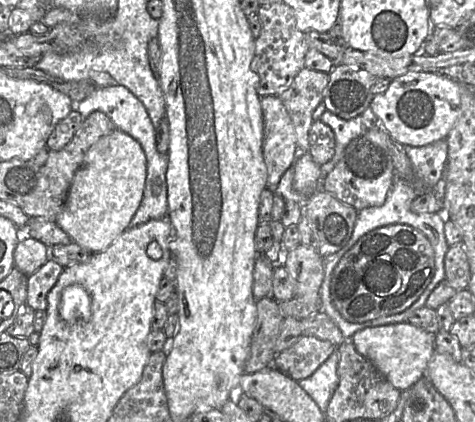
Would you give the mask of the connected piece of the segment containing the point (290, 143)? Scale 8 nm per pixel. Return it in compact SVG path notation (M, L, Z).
M278 95L261 97L261 108L264 121L263 157L267 167L267 188L274 192L283 174L295 162L297 137L292 120Z

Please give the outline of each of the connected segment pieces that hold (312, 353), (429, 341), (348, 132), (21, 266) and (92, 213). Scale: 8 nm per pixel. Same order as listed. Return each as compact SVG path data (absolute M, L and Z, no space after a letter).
M301 336L296 343L276 355L273 366L298 382L310 377L336 349L330 341L313 336Z
M407 322L387 324L357 331L351 338L357 352L371 361L387 381L396 389L406 391L427 373L428 363L435 353L435 335Z
M325 111L319 118L323 123L331 127L335 135L335 152L331 160L320 166L321 181L318 189L322 187L322 181L327 174L335 167L346 146L356 137L362 135L367 129L362 122L361 115L352 119L342 119L336 114Z
M33 238L19 241L13 252L14 267L26 276L36 272L49 259L51 247Z
M115 129L87 151L82 165L74 174L56 224L74 243L90 253L106 250L130 227L143 198L146 174L146 156L139 142Z

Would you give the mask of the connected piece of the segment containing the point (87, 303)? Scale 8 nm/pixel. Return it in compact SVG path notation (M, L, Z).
M69 285L61 293L58 304L61 318L68 324L84 323L91 317L91 298L80 285Z

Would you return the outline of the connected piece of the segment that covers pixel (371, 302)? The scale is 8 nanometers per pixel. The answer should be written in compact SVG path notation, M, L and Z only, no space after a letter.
M405 224L380 227L362 236L334 268L331 299L344 319L363 323L399 314L414 304L435 274L435 254L428 238Z

